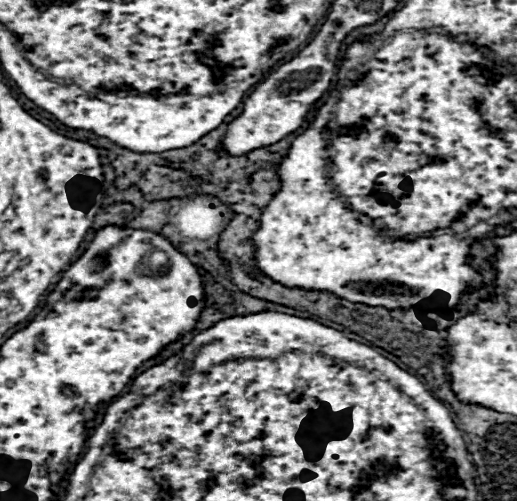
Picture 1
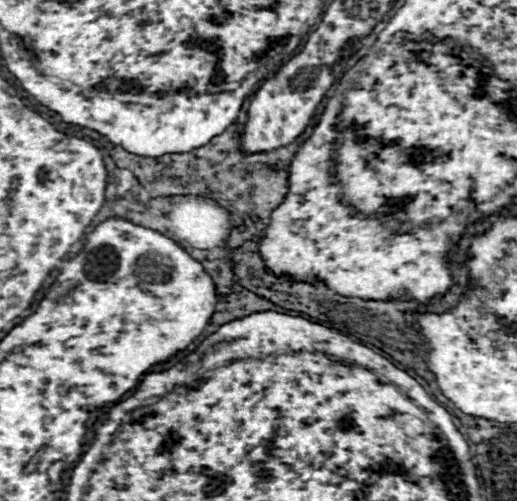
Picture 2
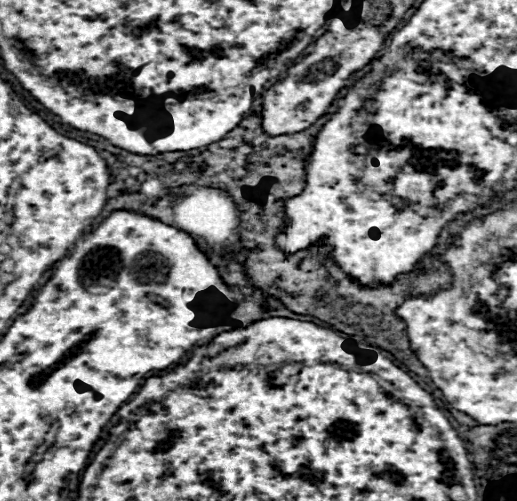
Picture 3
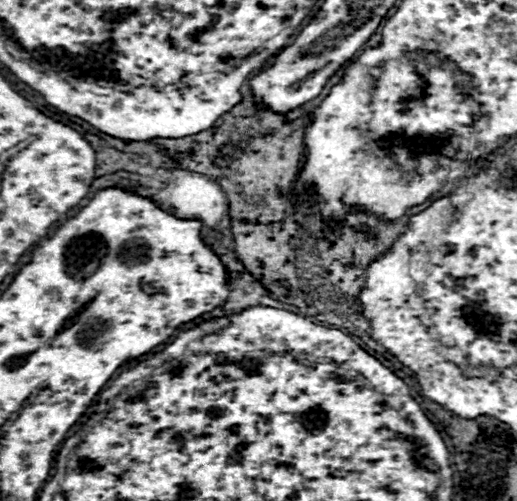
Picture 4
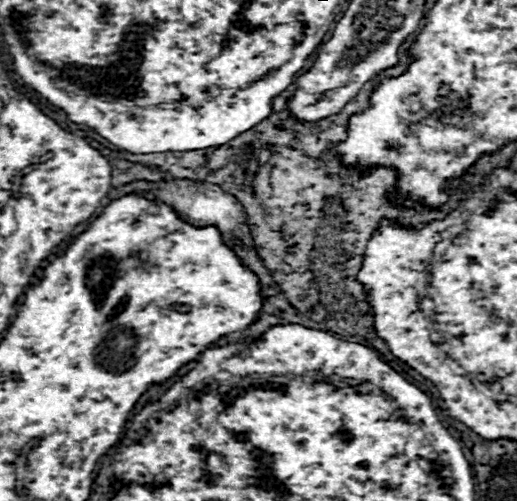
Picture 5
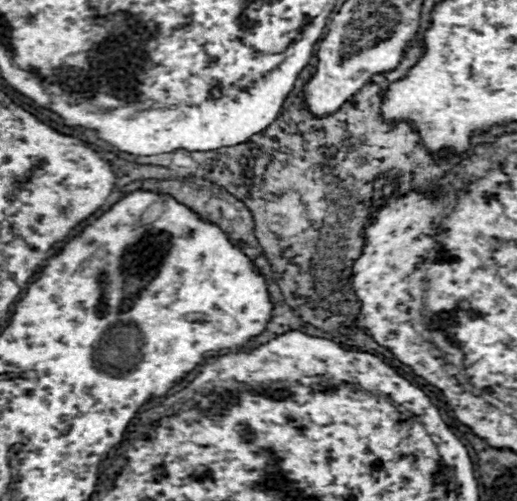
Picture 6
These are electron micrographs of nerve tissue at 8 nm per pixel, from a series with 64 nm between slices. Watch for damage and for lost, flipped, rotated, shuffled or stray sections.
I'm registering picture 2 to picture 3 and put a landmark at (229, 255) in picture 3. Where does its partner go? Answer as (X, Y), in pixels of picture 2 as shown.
(226, 259)

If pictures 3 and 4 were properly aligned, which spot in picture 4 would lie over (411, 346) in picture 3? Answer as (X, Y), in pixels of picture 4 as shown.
(387, 333)

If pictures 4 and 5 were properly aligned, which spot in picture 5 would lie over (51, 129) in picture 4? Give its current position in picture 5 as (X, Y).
(68, 145)

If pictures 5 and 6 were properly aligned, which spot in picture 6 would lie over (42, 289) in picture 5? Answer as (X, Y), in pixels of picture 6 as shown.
(46, 286)

